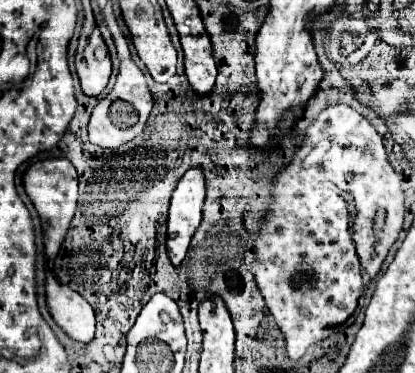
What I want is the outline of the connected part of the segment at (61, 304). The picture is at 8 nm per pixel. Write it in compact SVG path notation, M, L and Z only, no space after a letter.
M77 292L45 294L47 310L57 326L77 342L91 342L95 334L95 314L89 302Z

